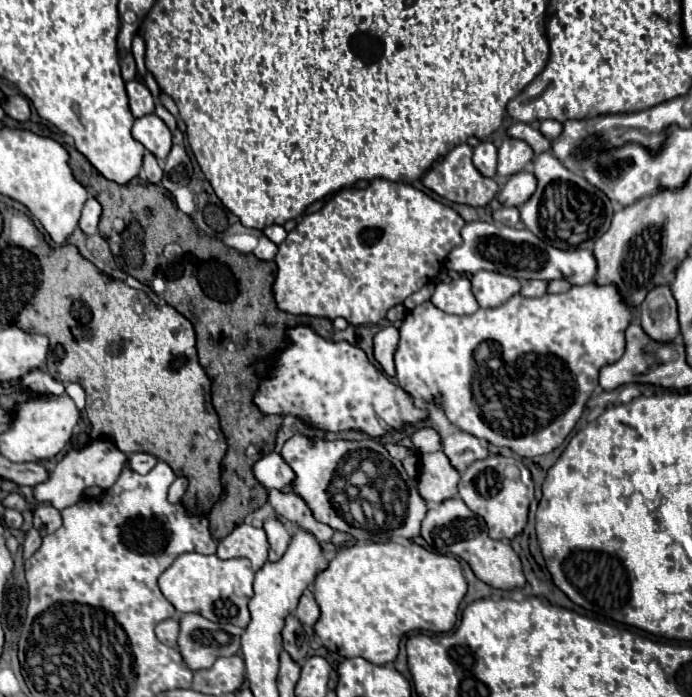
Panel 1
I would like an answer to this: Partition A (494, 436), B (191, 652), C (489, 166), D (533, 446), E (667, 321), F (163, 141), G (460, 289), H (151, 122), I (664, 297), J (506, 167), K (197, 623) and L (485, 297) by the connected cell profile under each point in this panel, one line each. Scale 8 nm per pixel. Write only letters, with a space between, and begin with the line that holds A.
A D
B K
C
E I
F H
G
J
L

